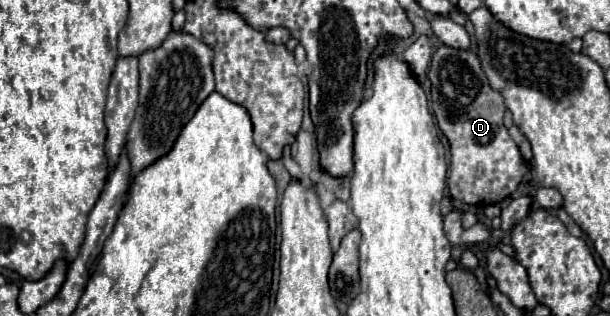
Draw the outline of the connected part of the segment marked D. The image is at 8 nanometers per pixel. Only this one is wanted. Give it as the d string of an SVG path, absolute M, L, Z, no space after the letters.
M438 47L432 55L428 77L432 81L432 113L440 131L450 141L448 189L452 197L480 207L500 203L530 169L502 123L506 111L502 95L490 87L480 59L472 51Z

